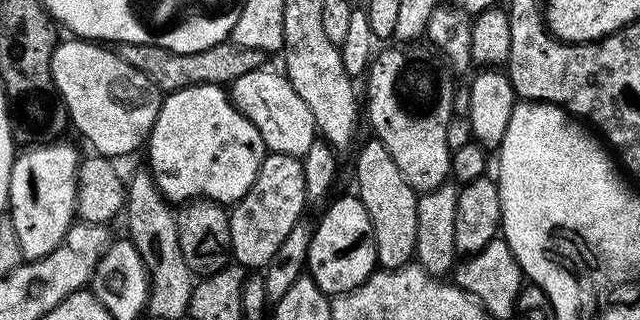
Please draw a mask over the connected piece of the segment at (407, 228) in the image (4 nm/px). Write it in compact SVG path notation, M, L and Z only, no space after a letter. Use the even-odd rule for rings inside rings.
M370 139L363 146L358 146L359 154L355 157L355 185L357 196L365 203L365 211L369 211L369 219L373 223L375 236L375 259L379 269L400 269L402 265L412 264L417 247L417 203L419 194L408 183L405 175L397 168L393 155L389 155L389 147L378 139Z

